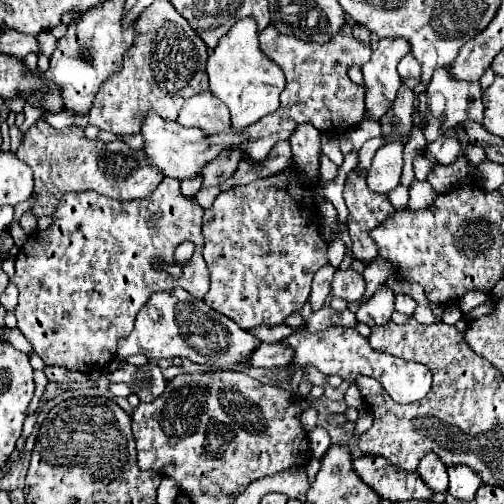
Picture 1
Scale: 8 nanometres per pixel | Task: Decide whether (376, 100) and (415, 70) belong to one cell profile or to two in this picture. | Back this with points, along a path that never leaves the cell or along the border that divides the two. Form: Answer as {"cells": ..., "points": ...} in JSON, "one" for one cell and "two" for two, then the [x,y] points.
{"cells":"two","points":[[401,79],[398,73],[399,62],[406,55],[409,55],[411,53]]}

